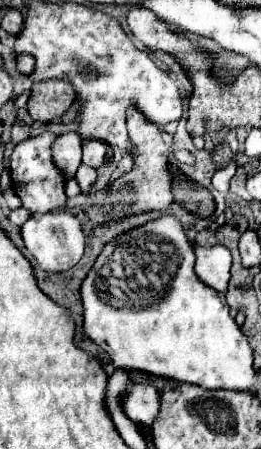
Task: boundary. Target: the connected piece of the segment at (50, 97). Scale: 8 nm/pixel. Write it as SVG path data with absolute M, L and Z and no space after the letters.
M38 81L32 85L28 113L34 121L54 121L74 103L74 89L66 81Z

